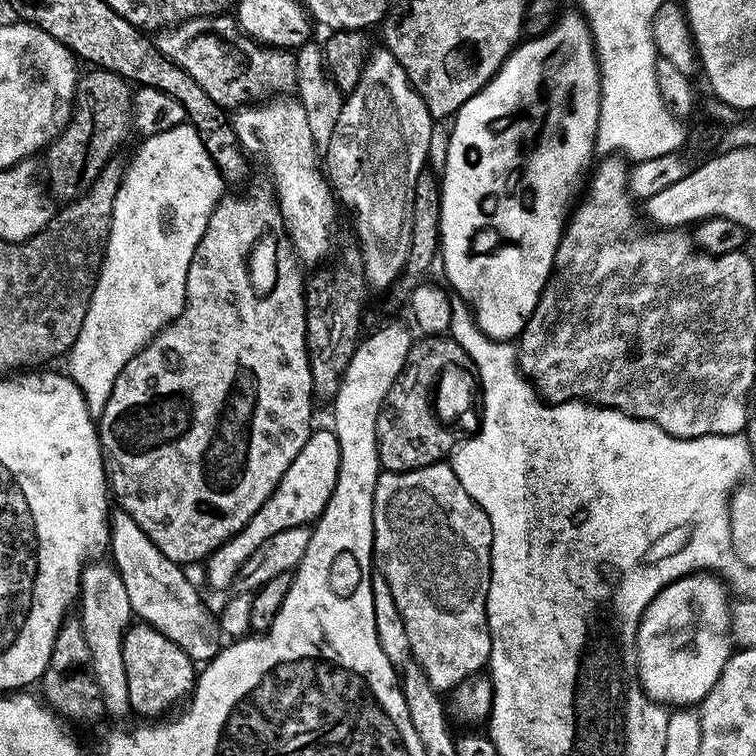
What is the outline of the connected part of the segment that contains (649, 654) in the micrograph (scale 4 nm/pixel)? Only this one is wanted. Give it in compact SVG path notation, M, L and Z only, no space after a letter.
M693 574L675 580L650 602L636 631L636 662L640 684L656 703L665 706L692 706L706 698L718 682L734 651L734 608L728 604L730 588L716 574Z

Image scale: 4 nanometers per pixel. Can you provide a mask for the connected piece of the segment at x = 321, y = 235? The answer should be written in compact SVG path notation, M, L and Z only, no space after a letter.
M284 98L273 100L276 101L266 100L257 103L260 104L258 106L246 104L239 107L232 114L234 116L231 115L230 123L245 155L255 163L257 161L262 164L272 174L272 182L276 190L274 196L277 208L280 210L281 225L283 231L286 230L285 235L292 242L293 252L297 259L305 265L316 263L316 265L319 265L322 262L320 260L330 248L332 228L336 220L336 208L338 209L336 196L327 181L325 173L321 170L318 145L312 138L303 105L294 100L292 103L286 102Z

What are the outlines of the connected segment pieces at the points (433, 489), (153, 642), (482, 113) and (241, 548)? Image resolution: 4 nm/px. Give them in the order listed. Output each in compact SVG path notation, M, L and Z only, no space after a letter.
M441 462L409 472L381 471L372 499L374 542L378 568L394 596L405 623L411 659L437 690L453 690L487 665L492 649L488 629L488 591L492 581L490 518L462 490L451 463Z
M136 622L131 625L131 627L128 628L128 630L124 633L124 639L121 642L121 648L122 648L122 658L125 660L125 672L126 672L126 682L128 683L128 698L127 703L129 705L133 704L134 707L137 708L138 711L141 712L141 717L148 718L151 716L148 716L151 714L151 712L164 712L167 710L167 708L175 709L177 705L176 703L179 702L180 699L183 701L185 697L191 693L192 689L196 686L196 678L198 675L198 668L195 663L193 663L192 659L190 659L186 653L183 652L182 649L178 647L178 645L175 645L174 642L170 640L165 634L160 633L156 628L152 627L151 624L145 623L145 622Z
M562 11L555 17L555 23L548 32L541 36L525 39L513 48L512 53L504 59L504 65L492 75L492 79L474 98L470 98L456 112L452 120L450 146L440 186L440 251L444 272L452 283L455 295L472 309L476 325L492 340L515 341L520 331L526 326L534 306L544 293L548 278L552 274L552 263L558 250L560 234L564 231L566 217L573 207L572 195L576 187L585 179L584 167L593 163L596 146L596 127L598 126L600 106L600 70L597 64L596 48L593 44L589 23L579 11Z
M313 431L306 446L298 450L298 458L290 462L286 474L282 474L278 486L272 491L268 501L254 514L254 518L250 518L243 530L215 548L212 555L207 557L209 586L231 589L240 567L268 538L291 528L303 528L319 520L332 497L339 466L340 447L335 432Z

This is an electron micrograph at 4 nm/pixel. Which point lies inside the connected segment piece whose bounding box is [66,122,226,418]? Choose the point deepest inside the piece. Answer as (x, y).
(167, 193)

